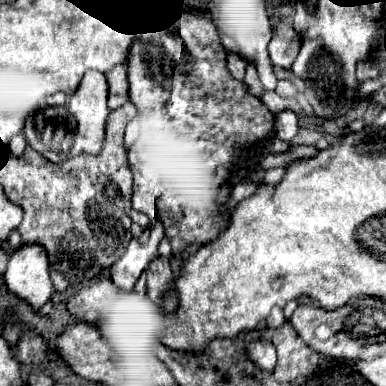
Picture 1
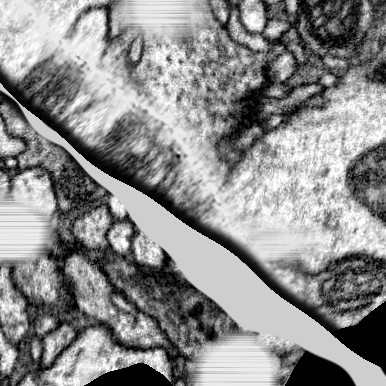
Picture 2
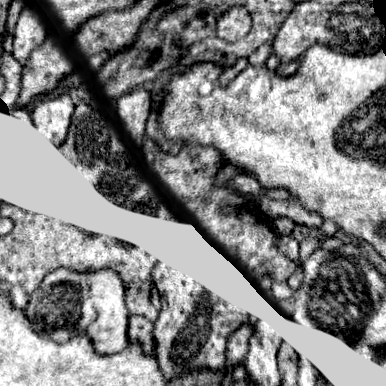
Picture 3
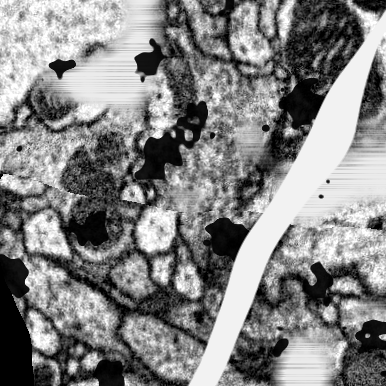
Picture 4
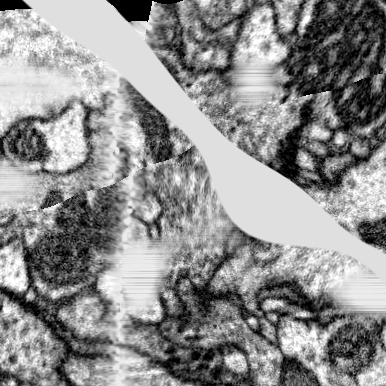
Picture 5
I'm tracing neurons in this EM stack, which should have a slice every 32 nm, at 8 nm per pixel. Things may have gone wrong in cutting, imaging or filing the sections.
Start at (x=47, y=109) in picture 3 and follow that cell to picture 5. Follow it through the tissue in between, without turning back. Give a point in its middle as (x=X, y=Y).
(x=7, y=266)

